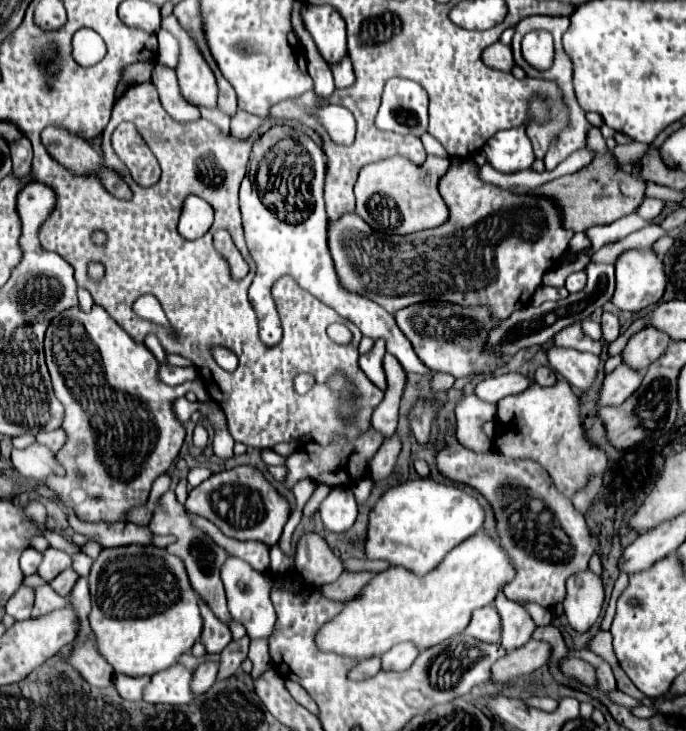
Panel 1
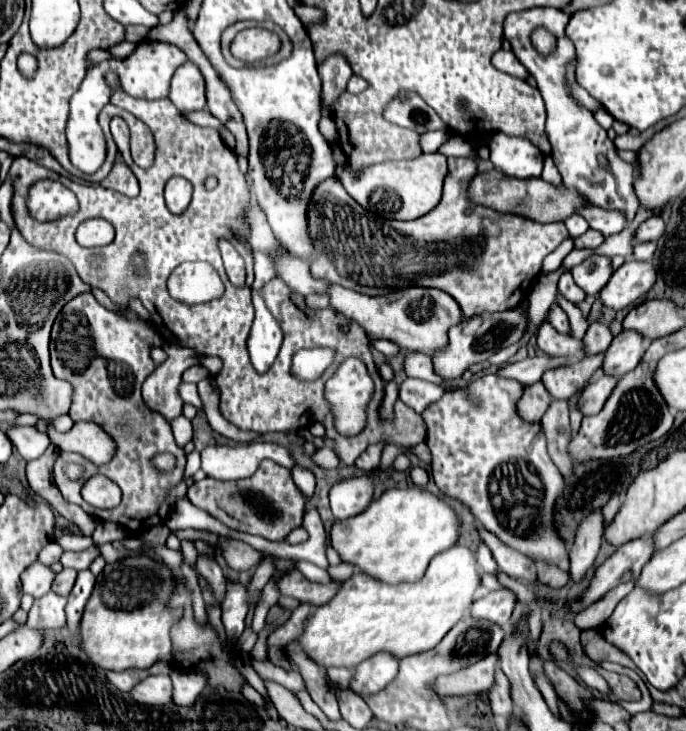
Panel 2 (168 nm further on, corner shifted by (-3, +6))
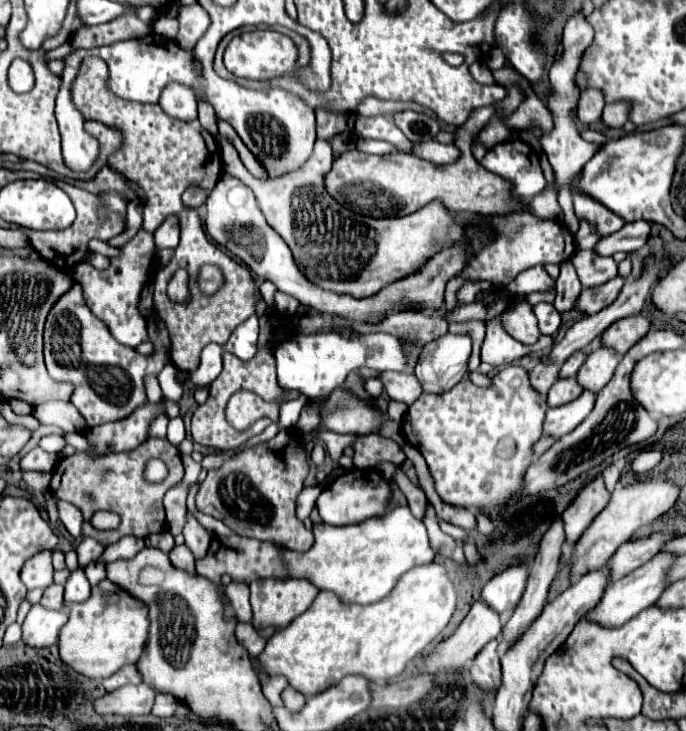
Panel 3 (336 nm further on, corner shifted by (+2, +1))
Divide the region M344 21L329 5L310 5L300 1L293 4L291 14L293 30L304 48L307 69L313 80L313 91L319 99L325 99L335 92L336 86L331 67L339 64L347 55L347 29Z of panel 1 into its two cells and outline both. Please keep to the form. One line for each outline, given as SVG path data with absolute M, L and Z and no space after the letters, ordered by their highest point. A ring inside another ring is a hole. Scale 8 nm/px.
M296 1L296 3L293 4L293 11L291 14L293 30L304 48L307 59L307 69L313 80L315 96L318 96L319 99L325 99L335 92L336 86L334 77L331 72L331 67L329 67L322 59L322 56L319 55L316 45L303 26L300 17L300 7L300 1Z
M301 3L300 17L304 28L329 67L347 55L347 29L343 18L329 5Z

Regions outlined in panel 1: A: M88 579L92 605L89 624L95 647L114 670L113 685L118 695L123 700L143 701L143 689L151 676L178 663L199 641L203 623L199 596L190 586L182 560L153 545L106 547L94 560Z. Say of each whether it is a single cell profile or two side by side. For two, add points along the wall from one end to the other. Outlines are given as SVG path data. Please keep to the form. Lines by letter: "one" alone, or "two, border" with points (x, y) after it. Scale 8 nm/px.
A: two, border (115, 675), (123, 673), (133, 676), (148, 675), (150, 677)

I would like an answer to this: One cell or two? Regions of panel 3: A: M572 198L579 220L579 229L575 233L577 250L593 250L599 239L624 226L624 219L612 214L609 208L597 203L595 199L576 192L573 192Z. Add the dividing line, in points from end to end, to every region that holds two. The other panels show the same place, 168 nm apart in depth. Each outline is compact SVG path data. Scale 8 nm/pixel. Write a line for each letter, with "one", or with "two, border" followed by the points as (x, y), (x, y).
A: two, border (579, 220), (585, 220), (600, 238)

